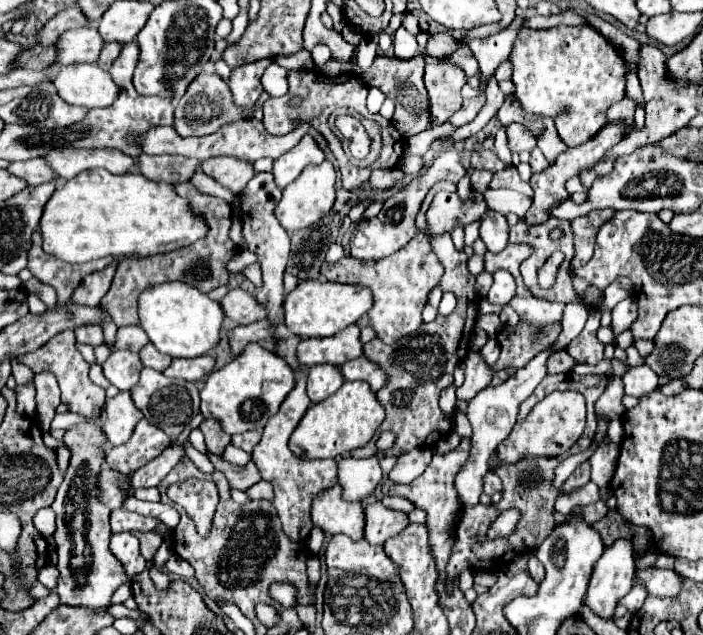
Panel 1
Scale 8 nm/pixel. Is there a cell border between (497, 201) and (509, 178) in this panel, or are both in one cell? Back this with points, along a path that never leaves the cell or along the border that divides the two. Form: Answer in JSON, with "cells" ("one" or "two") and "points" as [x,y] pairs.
{"cells":"two","points":[[489,188],[495,190],[511,189],[514,191],[519,191],[520,193],[527,195],[531,200]]}

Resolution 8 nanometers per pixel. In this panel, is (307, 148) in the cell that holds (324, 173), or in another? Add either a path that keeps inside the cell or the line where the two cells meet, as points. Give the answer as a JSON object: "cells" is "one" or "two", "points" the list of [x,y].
{"cells":"two","points":[[283,190],[294,179],[297,179],[308,165],[320,164],[325,160]]}

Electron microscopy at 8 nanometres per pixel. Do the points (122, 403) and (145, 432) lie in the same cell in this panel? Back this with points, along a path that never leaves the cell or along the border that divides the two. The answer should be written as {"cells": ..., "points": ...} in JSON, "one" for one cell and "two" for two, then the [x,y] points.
{"cells":"two","points":[[110,446],[123,445],[126,441],[129,441],[130,437],[134,434],[136,425],[143,418]]}

